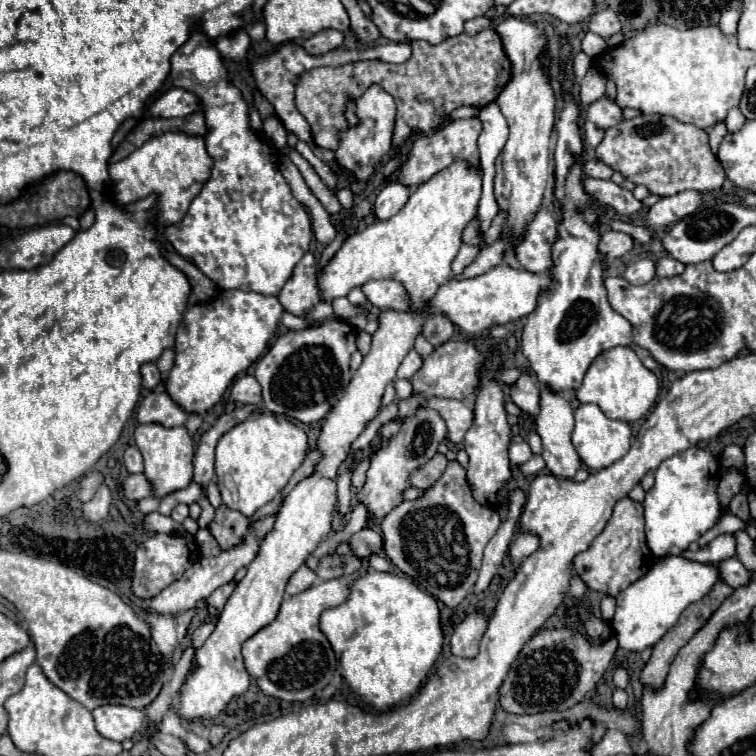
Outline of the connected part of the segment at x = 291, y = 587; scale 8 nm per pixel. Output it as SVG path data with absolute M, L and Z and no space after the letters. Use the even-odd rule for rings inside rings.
M300 566L294 574L292 574L292 578L288 580L288 586L286 586L286 594L290 594L290 596L294 596L294 594L300 594L300 592L304 592L306 588L310 588L314 582L318 580L318 576L310 570L310 568L306 568L306 566Z

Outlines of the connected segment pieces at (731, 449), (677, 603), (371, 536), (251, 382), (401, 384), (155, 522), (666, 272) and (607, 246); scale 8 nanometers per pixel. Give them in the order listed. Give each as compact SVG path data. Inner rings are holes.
M726 446L722 452L722 466L724 468L738 468L744 472L744 452L740 446Z
M666 556L656 562L646 576L632 582L616 596L616 614L610 622L620 648L630 652L642 652L654 646L678 620L684 608L698 602L712 584L718 580L718 570L712 564L700 564L682 556Z
M362 528L358 534L352 536L350 546L358 558L370 558L372 554L382 552L382 536L372 528Z
M244 374L236 378L230 390L230 398L240 404L260 404L262 396L260 396L258 380L252 374Z
M394 380L392 384L396 390L396 396L400 399L409 398L414 393L412 384L408 380Z
M152 512L152 514L148 514L146 516L146 520L144 520L144 528L148 530L148 532L166 532L166 534L170 534L170 532L184 532L184 528L182 528L182 524L178 524L178 522L174 522L172 518L168 518L168 516L162 516L162 514L158 514L158 512Z
M666 256L666 258L662 258L662 260L656 264L656 276L660 276L660 278L680 276L680 274L684 272L684 268L686 268L686 266L684 266L682 262L678 262L678 260Z
M606 230L602 234L602 240L600 240L600 246L598 250L602 254L606 254L608 258L610 256L624 256L626 252L630 252L634 246L634 238L630 234L624 234L624 232L616 232L616 230Z

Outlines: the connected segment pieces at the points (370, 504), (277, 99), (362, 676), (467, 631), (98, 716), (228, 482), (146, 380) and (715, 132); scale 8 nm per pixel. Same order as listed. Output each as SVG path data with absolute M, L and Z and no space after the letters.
M422 406L410 420L404 420L402 430L390 440L388 448L382 448L372 456L370 468L366 472L366 482L358 490L358 502L364 504L368 510L368 524L380 522L390 510L404 502L402 494L408 486L412 486L410 474L422 468L436 454L436 448L444 440L444 436L446 436L444 420L438 416L436 410Z
M408 42L374 46L374 48L364 48L364 50L332 50L322 56L312 56L298 44L282 44L270 56L260 58L252 66L252 74L254 74L254 82L256 82L258 90L274 104L276 116L282 120L284 128L288 132L300 136L300 130L304 126L308 126L308 122L302 118L302 114L298 114L298 110L294 106L294 82L296 82L298 74L302 74L304 70L310 70L310 68L318 68L318 66L342 66L342 64L350 64L350 62L358 62L358 60L376 60L376 58L382 62L406 62L408 60Z
M368 572L358 578L350 586L350 596L344 604L322 612L320 630L326 634L334 652L338 654L338 666L342 668L342 676L352 692L380 712L404 704L420 690L430 676L434 662L442 654L444 644L436 598L422 592L410 578L388 572Z
M474 610L470 612L454 630L450 646L454 656L464 656L472 658L478 652L478 642L486 632L488 624L488 614L484 610Z
M106 704L102 708L96 708L92 714L96 720L96 730L114 742L132 738L138 730L142 730L144 724L144 712L130 706Z
M258 414L226 432L216 446L216 476L222 502L248 518L272 502L308 454L308 436L284 416Z
M154 362L144 364L142 366L142 386L148 388L148 390L152 390L158 382L160 382L160 372L158 372L156 364Z
M718 122L714 128L710 128L708 130L708 138L710 138L710 148L712 148L712 152L716 154L718 152L718 146L720 146L720 142L722 142L722 138L726 136L726 126L724 126L724 122Z

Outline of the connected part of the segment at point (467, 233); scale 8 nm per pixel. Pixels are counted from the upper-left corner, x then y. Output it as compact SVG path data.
M472 220L466 226L466 230L462 234L462 242L466 242L466 244L480 244L482 242L482 234L478 232L478 220Z

